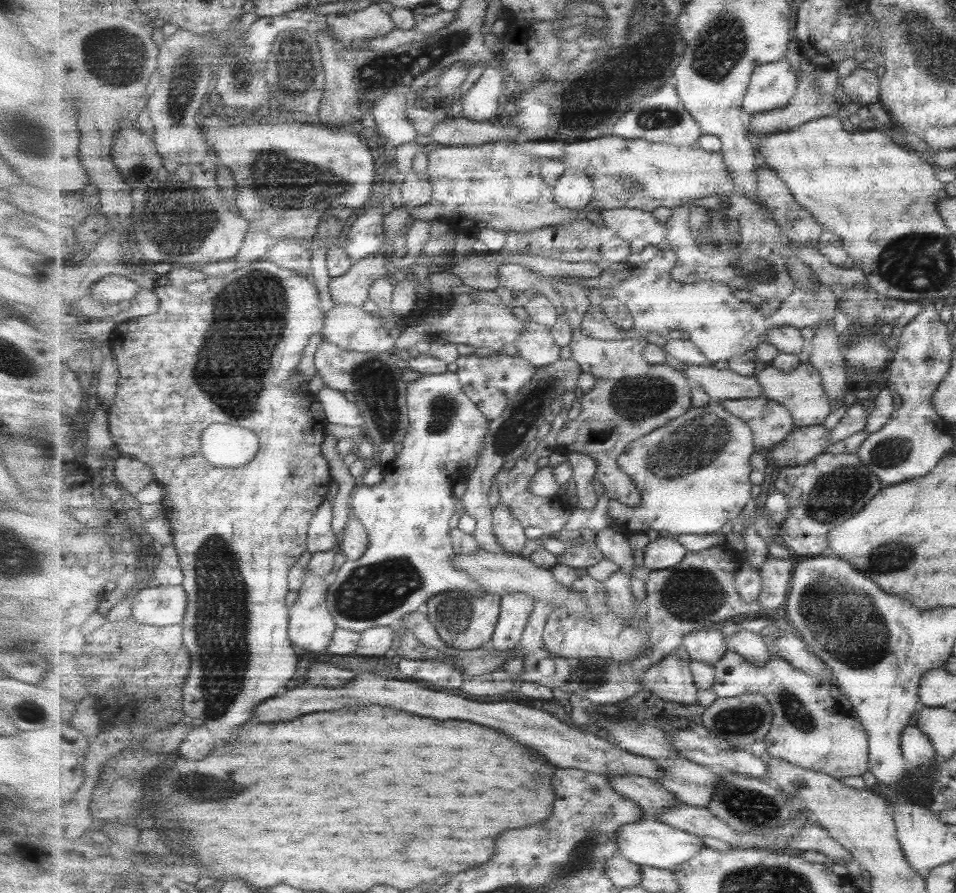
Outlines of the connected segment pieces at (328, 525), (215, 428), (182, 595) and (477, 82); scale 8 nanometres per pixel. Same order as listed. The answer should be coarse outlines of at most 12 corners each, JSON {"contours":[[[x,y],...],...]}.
{"contours":[[[325,500],[310,522],[307,552],[339,545],[334,504]],[[223,424],[203,432],[202,453],[213,466],[251,462],[260,438],[241,432],[223,440]],[[182,585],[141,588],[131,617],[151,626],[183,622]],[[483,67],[459,93],[460,115],[497,120],[505,80],[499,67]]]}

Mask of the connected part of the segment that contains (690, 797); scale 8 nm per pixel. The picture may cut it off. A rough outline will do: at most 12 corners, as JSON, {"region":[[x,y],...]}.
{"region":[[684,757],[660,761],[658,783],[673,798],[707,807],[721,785],[715,769]]}

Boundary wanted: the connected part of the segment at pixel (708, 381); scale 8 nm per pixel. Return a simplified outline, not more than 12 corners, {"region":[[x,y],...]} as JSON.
{"region":[[685,365],[691,386],[703,387],[713,402],[757,399],[755,376],[729,368]]}

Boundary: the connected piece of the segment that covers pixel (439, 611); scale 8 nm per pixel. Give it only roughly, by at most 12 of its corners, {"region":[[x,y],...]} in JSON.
{"region":[[448,590],[429,620],[459,650],[494,637],[502,596]]}

